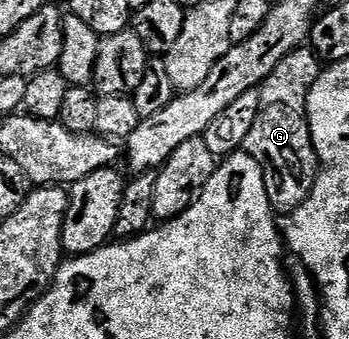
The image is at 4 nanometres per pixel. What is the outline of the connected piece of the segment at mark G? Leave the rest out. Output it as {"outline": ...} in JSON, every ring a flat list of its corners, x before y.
{"outline":[[308,46,293,51,262,81,261,108,255,117,251,133,247,133,244,150,255,157,263,169,267,197,274,212,292,213,301,208,317,179,319,164,317,150,313,148,313,134,309,128,309,94,321,76,322,60]]}

